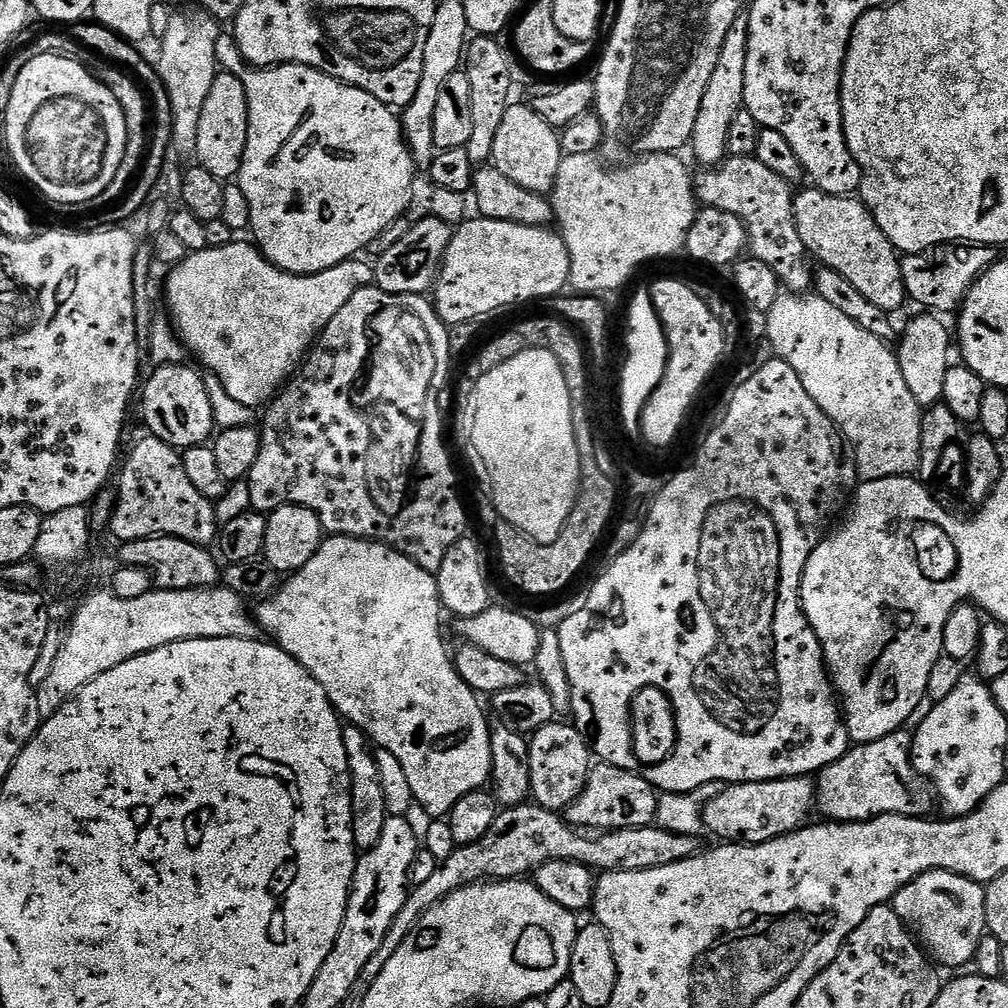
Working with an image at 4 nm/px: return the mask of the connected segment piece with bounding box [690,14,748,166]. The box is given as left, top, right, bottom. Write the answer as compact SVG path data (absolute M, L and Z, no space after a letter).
M741 14L730 26L726 42L722 42L722 54L718 54L718 66L710 74L710 86L702 94L702 106L698 122L694 122L690 149L696 155L700 166L715 166L728 156L726 138L730 134L730 122L741 111L744 102L744 83L746 82L746 50L748 49L748 18Z

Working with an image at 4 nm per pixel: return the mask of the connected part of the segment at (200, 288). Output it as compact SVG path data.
M233 242L217 248L206 247L185 256L182 263L169 271L172 273L168 281L163 282L162 289L166 308L168 304L168 312L172 315L171 327L183 347L200 359L201 369L217 376L230 398L256 410L267 405L299 369L330 318L334 318L334 314L338 314L338 310L342 310L342 306L354 298L358 289L375 285L376 269L367 259L353 258L342 261L330 270L297 276L269 262L255 243L247 243Z

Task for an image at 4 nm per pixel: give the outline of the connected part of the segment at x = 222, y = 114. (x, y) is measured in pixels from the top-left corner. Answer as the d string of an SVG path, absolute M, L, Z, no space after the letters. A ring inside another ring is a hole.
M227 70L221 71L210 86L205 106L202 108L201 118L198 121L197 144L194 151L199 167L210 170L214 178L225 182L232 182L240 175L242 158L246 150L248 137L248 103L246 90L239 75Z

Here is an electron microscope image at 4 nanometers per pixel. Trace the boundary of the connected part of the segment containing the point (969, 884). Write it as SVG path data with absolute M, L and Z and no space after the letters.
M927 872L914 878L905 888L898 890L898 894L890 902L898 918L908 927L908 931L922 945L925 953L937 965L944 964L945 969L975 961L978 942L986 935L985 885L976 884L970 878L959 876L953 872Z

